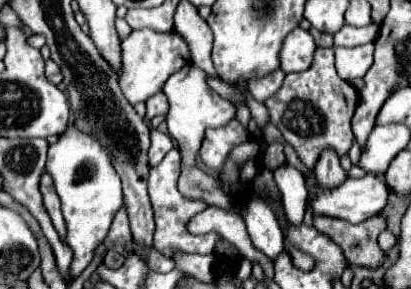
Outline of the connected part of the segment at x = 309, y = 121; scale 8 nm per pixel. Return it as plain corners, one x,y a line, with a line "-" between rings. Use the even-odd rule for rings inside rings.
317,49
313,65
303,73
289,73
277,95
265,101
271,123
283,133
283,139
295,149
301,163
309,169
315,167
325,149
333,149
339,157
347,155
353,145
351,117
357,107
357,89
343,81
333,63
333,49

